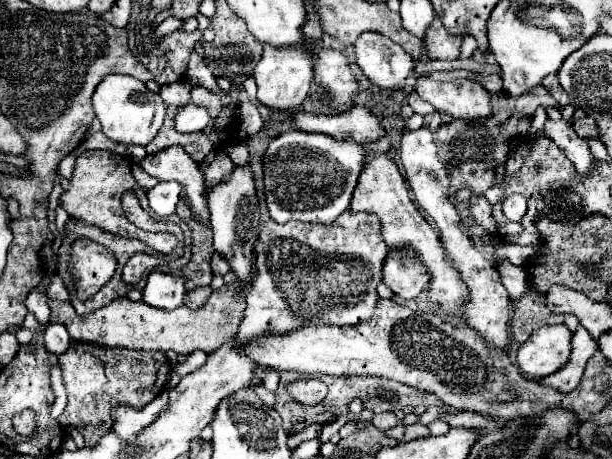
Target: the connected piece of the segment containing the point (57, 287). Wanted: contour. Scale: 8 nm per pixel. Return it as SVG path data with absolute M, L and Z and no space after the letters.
M53 276L49 288L47 288L47 296L49 298L57 298L61 302L69 302L69 290L65 288L65 282L61 280L61 276Z

